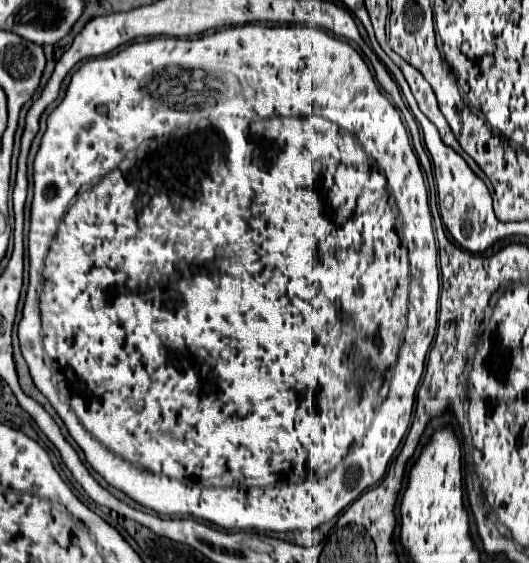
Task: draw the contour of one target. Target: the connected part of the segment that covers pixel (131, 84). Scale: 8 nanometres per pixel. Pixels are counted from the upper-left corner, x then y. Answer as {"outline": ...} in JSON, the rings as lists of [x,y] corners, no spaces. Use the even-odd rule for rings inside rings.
{"outline":[[[247,23],[229,27],[229,29],[219,29],[213,35],[203,35],[203,37],[195,37],[195,39],[157,37],[157,39],[149,39],[149,41],[139,41],[139,43],[127,45],[125,49],[121,49],[113,55],[89,59],[71,75],[71,81],[67,85],[63,101],[47,117],[47,129],[41,137],[39,151],[37,151],[35,161],[33,161],[33,181],[35,181],[35,189],[33,189],[31,221],[29,221],[29,289],[27,289],[27,297],[25,297],[25,305],[23,305],[23,317],[21,317],[19,327],[17,327],[17,335],[19,335],[23,359],[29,365],[29,371],[31,371],[31,377],[33,377],[37,389],[49,399],[49,403],[53,405],[57,415],[63,419],[69,435],[83,449],[89,465],[111,487],[123,491],[129,499],[137,501],[139,505],[143,505],[147,509],[153,509],[159,515],[197,517],[197,519],[215,523],[225,530],[297,530],[305,532],[304,546],[318,545],[326,536],[315,536],[313,534],[315,529],[319,525],[331,521],[335,515],[339,515],[365,489],[379,483],[383,479],[383,475],[387,473],[389,461],[391,461],[395,449],[399,447],[399,443],[401,443],[401,439],[409,427],[409,419],[411,419],[411,411],[413,411],[413,403],[415,403],[415,391],[417,391],[417,385],[419,385],[421,375],[423,375],[425,357],[427,357],[431,343],[433,343],[433,337],[435,337],[437,311],[439,311],[437,245],[435,245],[435,237],[433,237],[433,229],[431,229],[431,211],[429,211],[423,171],[421,171],[417,155],[411,149],[409,135],[401,123],[399,111],[391,105],[391,101],[385,95],[379,93],[379,85],[375,83],[375,79],[373,79],[367,63],[361,59],[361,55],[349,43],[331,37],[329,33],[325,33],[319,27],[299,24],[267,27],[267,25],[260,23]],[[199,71],[207,71],[207,79],[203,79],[203,83],[199,79]],[[215,95],[243,97],[245,103],[251,103],[251,111],[255,111],[255,115],[259,115],[259,119],[243,119],[243,123],[239,123],[239,131],[221,131],[221,133],[217,133],[217,137],[207,139],[207,135],[211,135],[211,131],[207,131],[207,127],[197,125],[199,123],[199,111],[195,111],[195,107],[207,105]],[[87,127],[99,129],[99,149],[77,149],[77,143],[81,141],[79,131],[87,131]],[[129,151],[135,151],[135,155],[133,155],[133,159],[125,161],[123,177],[105,177],[107,173],[117,171],[119,163],[125,159],[125,155]],[[193,153],[199,155],[199,175],[191,175],[191,171],[187,171],[187,175],[167,175],[167,171],[171,173],[171,169],[175,169],[175,167],[183,169],[183,165],[187,165],[187,161]]]}

